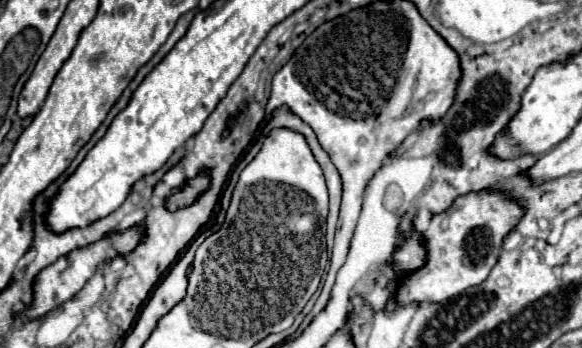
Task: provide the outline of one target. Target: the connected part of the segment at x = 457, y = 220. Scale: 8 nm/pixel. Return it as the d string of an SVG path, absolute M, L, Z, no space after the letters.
M489 188L467 192L441 214L431 218L429 228L423 232L427 240L427 268L421 268L399 288L399 308L407 302L443 302L463 290L485 282L493 266L499 262L503 238L515 230L525 216L519 200L509 200L507 194Z

